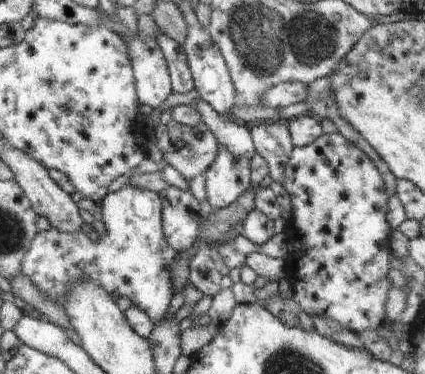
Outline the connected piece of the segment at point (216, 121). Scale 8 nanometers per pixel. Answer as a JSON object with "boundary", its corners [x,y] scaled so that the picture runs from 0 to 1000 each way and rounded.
{"boundary":[[[466,270],[454,283],[471,313],[475,326],[504,356],[513,385],[532,393],[541,404],[541,414],[551,420],[574,420],[579,430],[605,409],[593,380],[591,345],[584,345],[574,329],[544,318],[532,307],[513,307],[513,302],[496,289],[489,275]]]}

